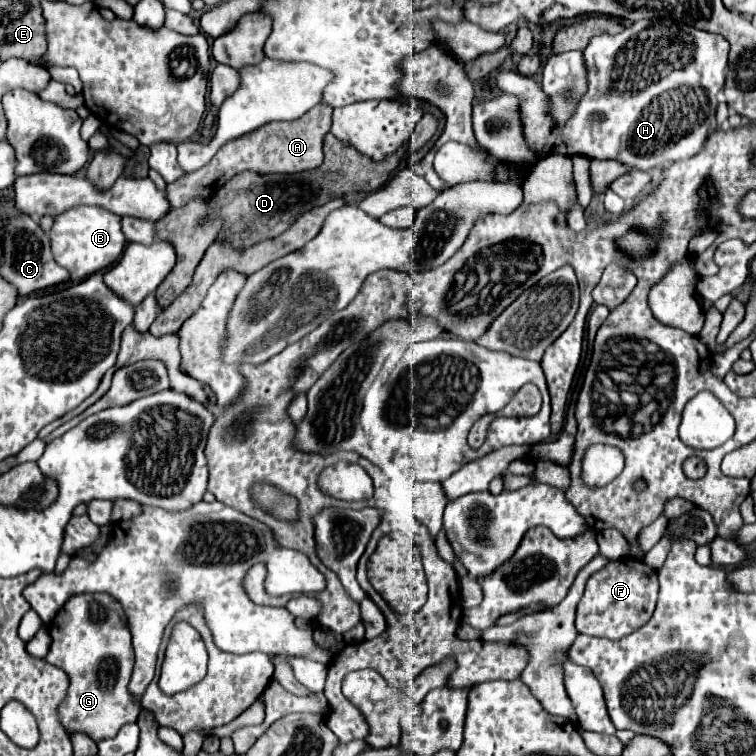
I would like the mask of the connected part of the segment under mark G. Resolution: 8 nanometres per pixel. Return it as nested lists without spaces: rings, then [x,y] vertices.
[[[80,593],[66,601],[48,629],[52,645],[46,661],[64,669],[70,677],[66,697],[58,707],[58,719],[66,733],[84,733],[102,741],[114,737],[122,725],[136,723],[140,707],[128,693],[134,651],[122,605],[106,593]]]

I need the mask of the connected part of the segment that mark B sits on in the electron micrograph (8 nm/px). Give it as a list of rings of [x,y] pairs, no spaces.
[[[80,205],[78,209],[70,209],[54,217],[50,239],[56,263],[70,271],[72,281],[80,281],[84,277],[90,277],[92,273],[112,267],[126,247],[120,217],[102,207],[90,207],[90,205]]]

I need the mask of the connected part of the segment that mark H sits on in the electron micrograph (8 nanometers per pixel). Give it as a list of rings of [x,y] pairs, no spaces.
[[[662,19],[638,21],[618,35],[592,37],[588,47],[582,51],[586,57],[588,89],[566,123],[558,123],[550,117],[550,99],[534,81],[534,77],[502,69],[496,73],[494,83],[500,91],[520,99],[522,137],[526,139],[526,145],[538,155],[538,159],[554,153],[568,157],[582,155],[588,159],[614,159],[630,169],[650,171],[666,163],[690,159],[702,149],[706,135],[716,129],[716,95],[726,81],[728,51],[730,43],[722,35],[700,31],[688,25],[666,27]]]

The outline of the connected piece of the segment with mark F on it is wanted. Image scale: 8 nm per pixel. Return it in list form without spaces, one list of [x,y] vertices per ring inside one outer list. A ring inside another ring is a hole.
[[[622,557],[610,561],[602,571],[594,573],[588,583],[582,601],[576,609],[576,629],[584,635],[620,639],[628,631],[640,629],[654,613],[658,599],[658,577],[644,561],[634,557]]]

